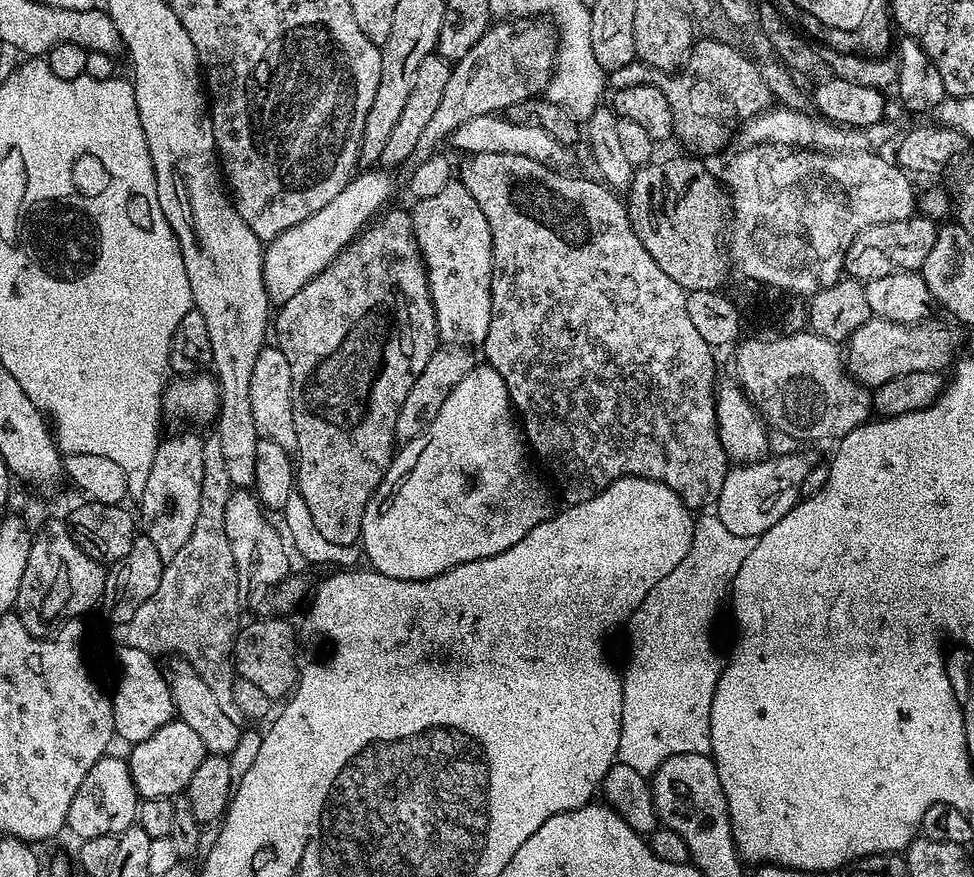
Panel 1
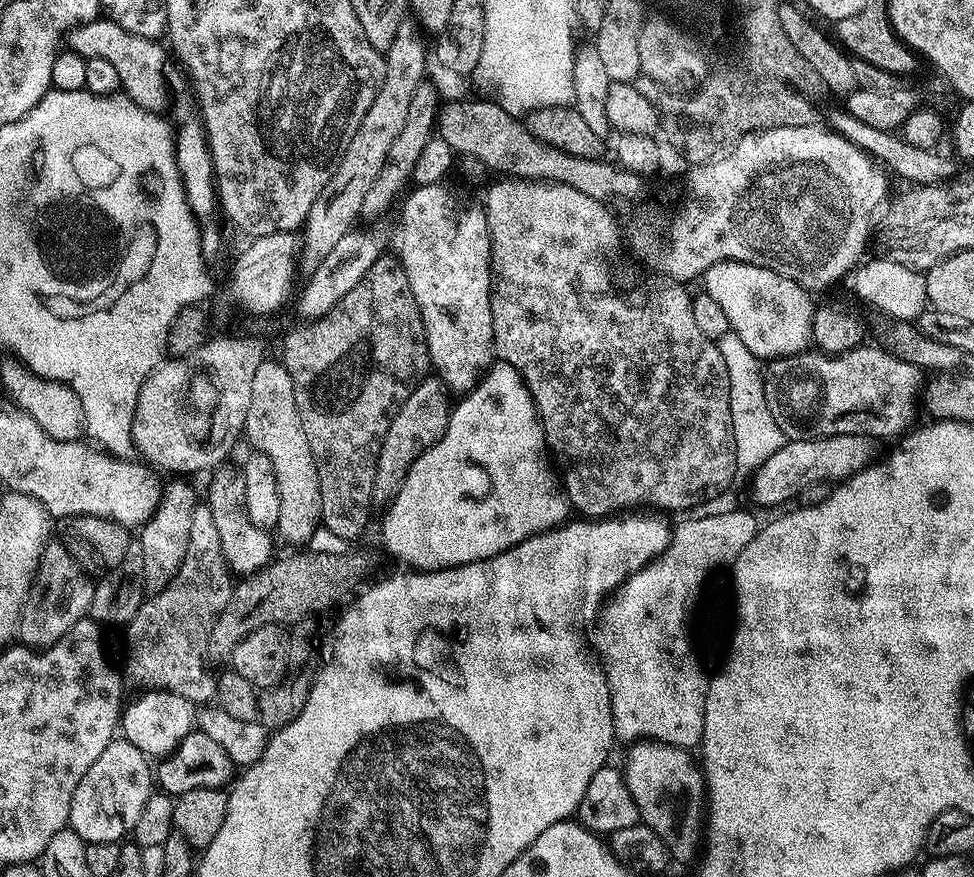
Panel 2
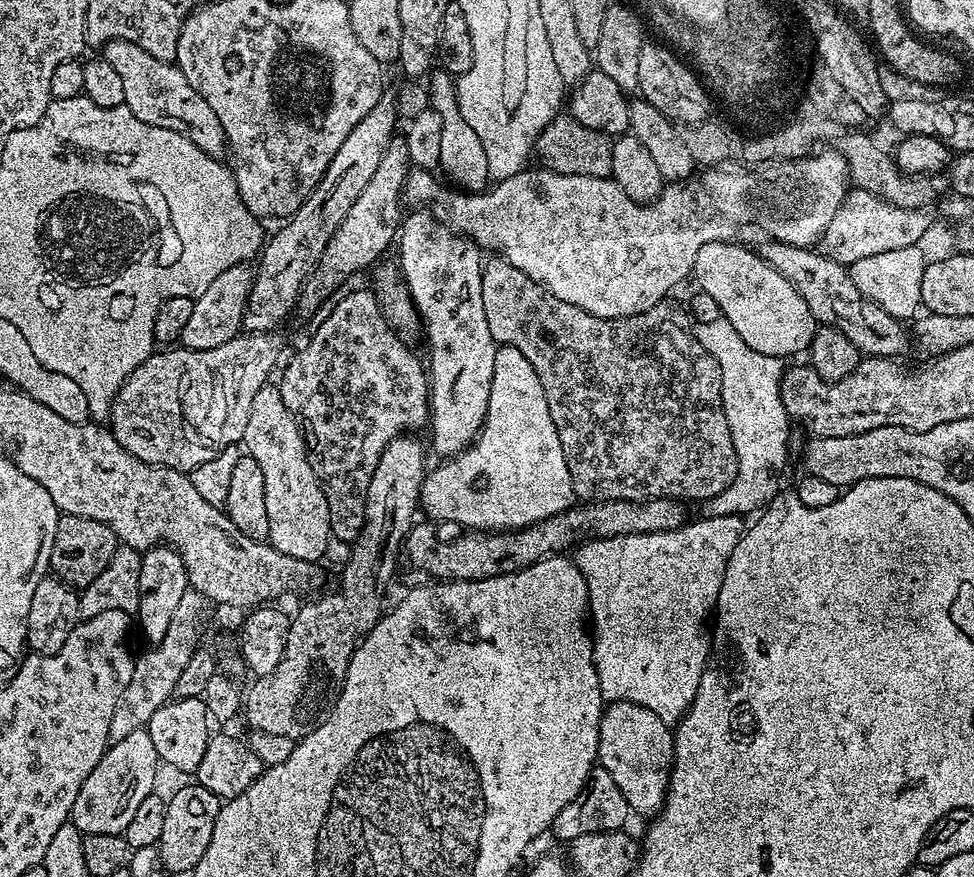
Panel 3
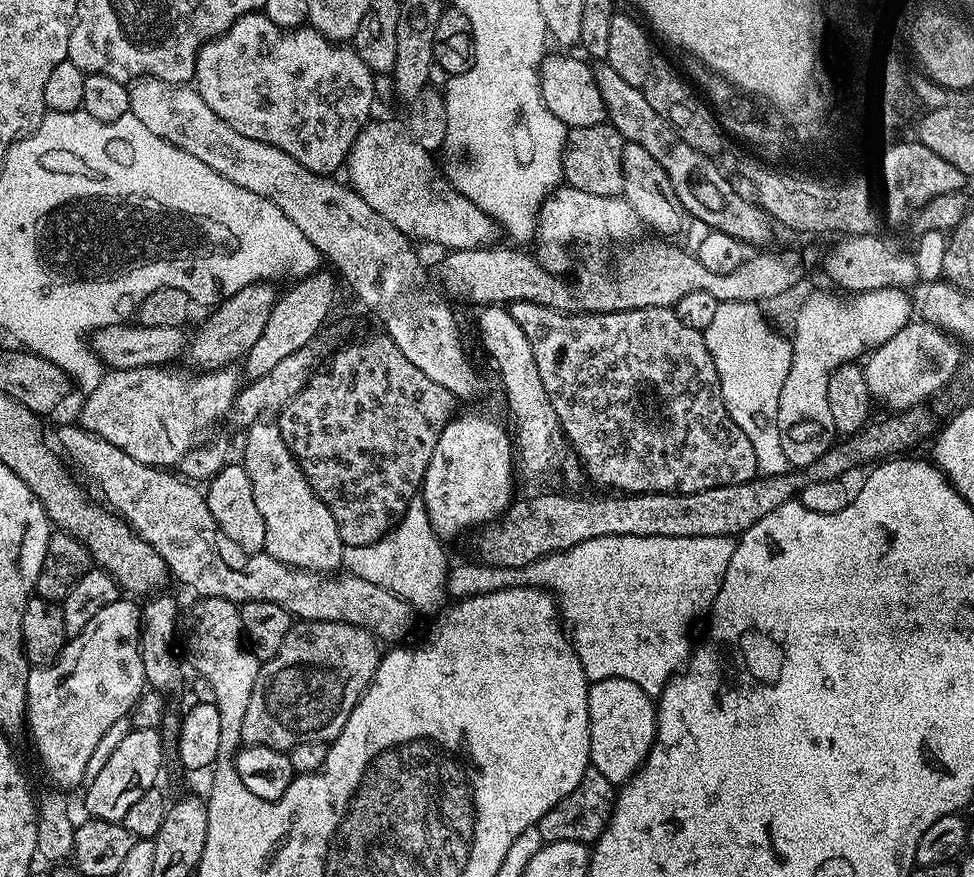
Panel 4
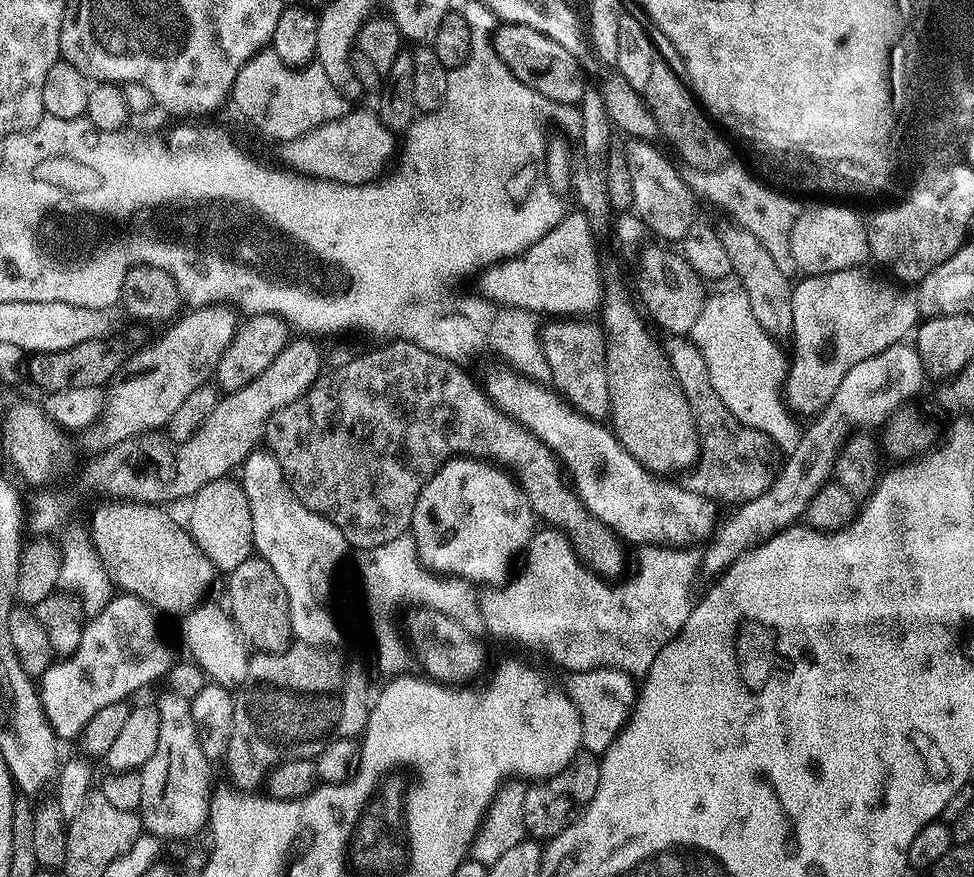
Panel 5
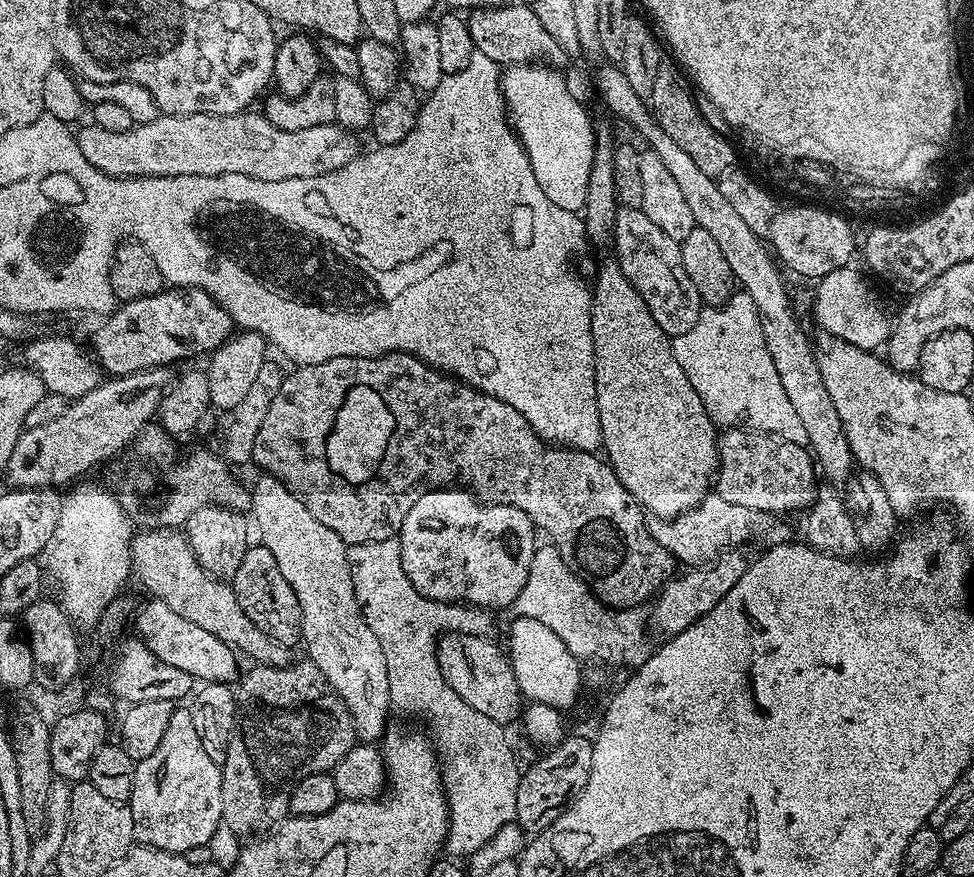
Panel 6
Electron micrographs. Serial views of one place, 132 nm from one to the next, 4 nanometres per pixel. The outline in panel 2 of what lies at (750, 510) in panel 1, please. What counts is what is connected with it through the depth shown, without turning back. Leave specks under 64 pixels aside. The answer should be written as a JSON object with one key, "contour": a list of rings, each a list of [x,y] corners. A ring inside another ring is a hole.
{"contour":[[[825,436],[823,440],[788,440],[760,468],[751,479],[752,496],[760,504],[772,508],[795,497],[803,488],[814,482],[843,482],[863,472],[877,459],[877,441],[871,436]]]}

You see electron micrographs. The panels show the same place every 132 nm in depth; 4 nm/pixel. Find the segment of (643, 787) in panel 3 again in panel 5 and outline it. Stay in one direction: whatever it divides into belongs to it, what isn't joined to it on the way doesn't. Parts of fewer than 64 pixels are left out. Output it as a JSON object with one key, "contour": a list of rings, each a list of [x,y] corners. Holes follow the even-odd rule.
{"contour":[[[617,668],[573,672],[567,679],[568,697],[574,702],[582,722],[583,751],[588,754],[603,754],[620,737],[620,732],[636,707],[637,681]]]}

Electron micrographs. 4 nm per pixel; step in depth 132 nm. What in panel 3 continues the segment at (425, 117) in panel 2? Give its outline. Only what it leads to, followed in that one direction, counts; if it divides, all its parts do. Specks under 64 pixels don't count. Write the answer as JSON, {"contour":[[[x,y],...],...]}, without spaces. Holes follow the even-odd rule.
{"contour":[[[393,138],[390,146],[386,146],[382,162],[378,162],[370,182],[366,182],[366,190],[358,194],[354,206],[350,206],[350,210],[344,215],[343,222],[334,230],[330,242],[326,242],[326,250],[322,254],[320,264],[310,277],[310,287],[303,293],[303,303],[316,304],[331,292],[339,293],[339,288],[347,282],[348,276],[362,271],[363,268],[371,269],[377,263],[375,260],[391,244],[393,247],[402,223],[400,200],[402,201],[404,183],[408,180],[409,171],[406,142],[403,138]]]}

